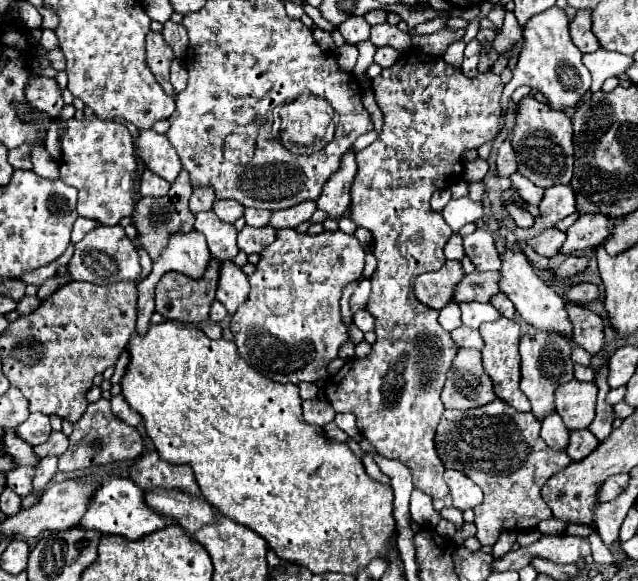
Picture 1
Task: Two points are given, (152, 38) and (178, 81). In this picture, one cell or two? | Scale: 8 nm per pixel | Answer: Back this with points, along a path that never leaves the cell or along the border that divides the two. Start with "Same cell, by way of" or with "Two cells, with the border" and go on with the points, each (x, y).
Two cells, with the border (175, 58), (171, 64), (170, 83), (172, 84), (172, 87), (174, 88), (174, 91), (177, 94)

